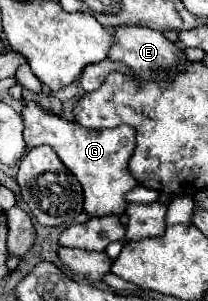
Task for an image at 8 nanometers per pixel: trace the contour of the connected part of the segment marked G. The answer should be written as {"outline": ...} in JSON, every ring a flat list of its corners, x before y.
{"outline":[[25,102,23,108,25,122,25,142,29,148,39,144,51,144,61,162,75,174,83,186,83,210,89,216,121,216,127,208,123,194,133,190,137,180,129,172,129,158,135,150,135,130,131,126,119,126,113,130,91,130,83,128,77,122,65,122,59,116,41,110,35,102]]}

